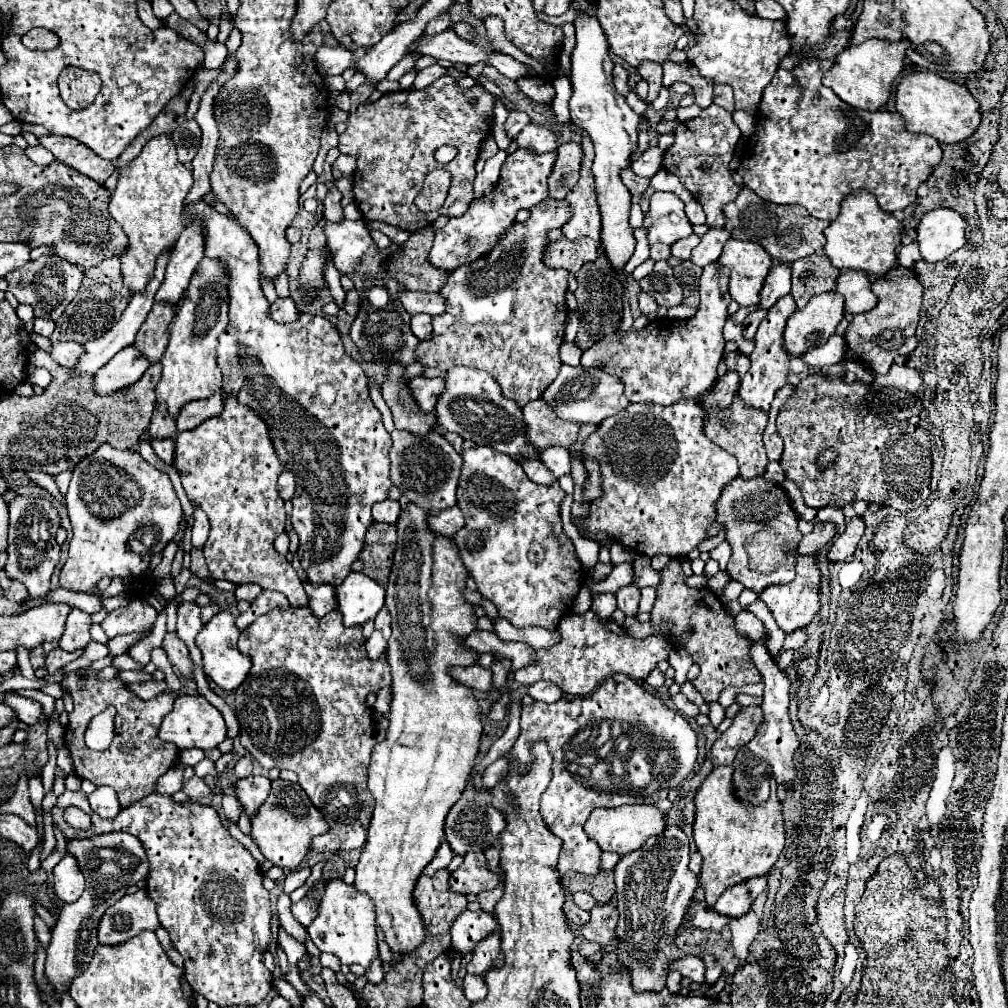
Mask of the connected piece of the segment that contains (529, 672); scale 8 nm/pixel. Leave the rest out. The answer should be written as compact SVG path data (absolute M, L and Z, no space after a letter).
M586 611L584 615L566 615L558 623L558 631L562 633L562 641L554 647L536 651L538 663L532 667L522 667L516 671L514 679L524 685L532 685L536 681L552 681L564 693L570 695L588 695L592 693L604 679L614 673L624 673L632 679L646 679L648 673L658 665L658 661L668 659L672 649L672 641L664 635L652 635L648 639L634 639L624 629L608 629L608 619L602 619L594 611Z

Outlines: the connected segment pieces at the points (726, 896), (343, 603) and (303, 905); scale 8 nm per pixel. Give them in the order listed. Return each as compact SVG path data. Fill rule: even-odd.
M734 885L730 887L728 891L724 891L718 899L718 903L714 905L714 911L726 915L726 917L742 917L750 911L752 907L752 899L748 895L748 889L746 885Z
M350 573L344 579L344 583L340 587L336 587L336 593L338 593L338 609L344 617L346 627L364 625L366 621L376 619L378 611L384 607L384 589L374 579L368 579L362 573Z
M306 893L300 901L296 901L292 905L292 913L294 913L294 919L300 925L308 927L312 923L312 919L316 919L316 915L318 915L318 903L316 903L314 895L312 893Z

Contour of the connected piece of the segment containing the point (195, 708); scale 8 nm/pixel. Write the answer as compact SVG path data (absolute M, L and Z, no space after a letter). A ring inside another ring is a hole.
M180 695L174 701L174 709L164 717L158 737L162 741L176 743L178 749L198 747L198 749L208 751L226 739L226 723L220 711L214 705L210 705L202 695Z

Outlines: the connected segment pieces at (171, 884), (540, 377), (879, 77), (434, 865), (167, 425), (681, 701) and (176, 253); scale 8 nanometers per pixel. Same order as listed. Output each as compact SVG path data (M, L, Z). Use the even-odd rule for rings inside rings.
M66 791L58 797L58 805L52 809L54 823L62 829L66 837L76 837L78 831L70 827L64 819L64 807L78 807L92 819L92 835L124 831L140 839L142 847L146 849L150 871L146 877L146 891L158 905L160 925L168 931L172 947L184 959L186 967L186 981L190 983L192 991L202 995L208 1001L218 1003L220 1007L226 1005L258 1005L272 989L272 975L264 967L264 951L270 943L270 899L268 891L262 885L262 871L254 857L248 853L244 845L240 845L228 829L222 827L220 817L214 807L200 805L200 803L176 803L170 795L152 793L138 803L122 809L116 819L100 819L92 809L82 791Z
M546 197L542 203L532 207L528 221L508 227L504 237L486 257L480 257L478 261L452 271L448 283L442 287L446 313L434 317L432 339L420 343L420 347L416 349L416 359L422 365L438 367L442 371L448 371L454 365L484 369L500 383L502 393L508 399L514 399L520 407L524 407L532 399L540 399L540 395L550 387L560 371L562 361L558 349L564 341L564 325L568 317L568 271L548 269L542 263L542 257L548 245L546 233L554 227L562 227L570 217L572 211L566 199L556 201L552 197Z
M868 39L860 45L846 47L836 57L836 65L828 71L832 77L822 83L826 87L830 87L848 105L852 105L856 109L864 109L864 111L878 111L890 99L892 85L904 69L904 57L906 57L908 47L910 47L908 41L886 43L880 39Z
M440 843L440 847L438 847L438 851L436 851L436 855L434 855L434 859L424 867L424 875L434 875L436 871L440 871L440 869L444 869L450 861L452 861L452 849L450 849L450 845L448 843Z
M156 405L156 409L154 409L154 415L152 415L152 421L148 427L148 435L154 439L164 439L164 437L176 435L176 421L160 405Z
M678 693L678 695L674 695L672 697L672 701L674 701L674 705L676 705L676 709L682 713L682 715L686 715L686 717L690 717L690 719L696 719L698 715L700 715L700 711L698 711L698 707L694 705L694 703L690 703L682 693Z
M196 221L190 223L180 233L180 239L172 249L172 257L166 267L166 279L156 293L156 301L168 301L176 305L176 301L184 295L188 281L202 257L204 257L204 231L202 223Z

